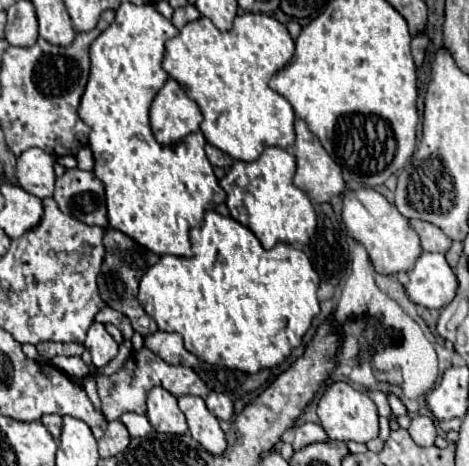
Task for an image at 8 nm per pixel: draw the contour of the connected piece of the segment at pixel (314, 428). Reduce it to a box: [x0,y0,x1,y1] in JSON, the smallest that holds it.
[293,424,329,450]

